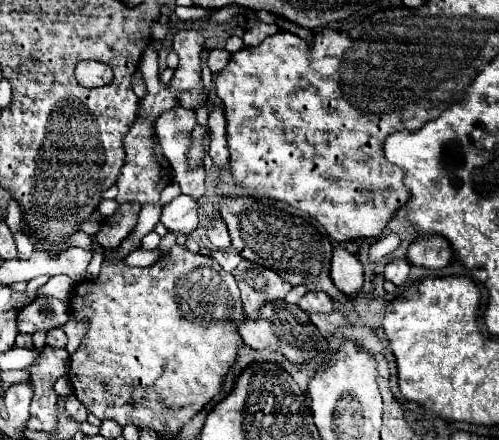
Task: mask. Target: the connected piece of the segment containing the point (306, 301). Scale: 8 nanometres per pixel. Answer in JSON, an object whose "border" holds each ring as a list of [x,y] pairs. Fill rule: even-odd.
{"border":[[[307,292],[299,300],[299,308],[307,314],[329,314],[333,310],[333,300],[325,292]]]}

